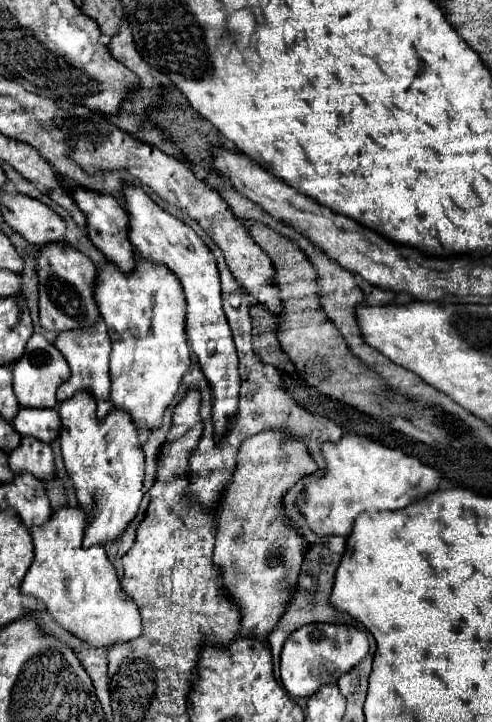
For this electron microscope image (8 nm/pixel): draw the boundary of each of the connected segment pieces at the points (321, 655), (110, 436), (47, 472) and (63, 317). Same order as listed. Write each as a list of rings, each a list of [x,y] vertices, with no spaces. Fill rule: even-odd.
[[[311,623],[299,627],[285,641],[281,651],[281,681],[283,687],[297,699],[311,697],[323,683],[335,681],[335,675],[351,671],[367,655],[369,643],[363,629],[353,625]]]
[[[87,393],[71,397],[59,405],[61,417],[61,453],[65,469],[75,483],[77,501],[85,511],[91,511],[91,523],[85,531],[83,547],[105,545],[117,539],[129,521],[135,517],[137,507],[143,497],[143,449],[139,443],[139,433],[131,425],[131,417],[123,409],[111,407],[103,421],[97,419],[95,401]]]
[[[21,437],[23,445],[19,449],[13,449],[13,453],[7,453],[9,467],[13,473],[29,471],[37,479],[53,479],[55,477],[55,465],[53,465],[53,451],[49,443],[43,443],[33,437]]]
[[[55,241],[37,249],[35,269],[39,277],[39,323],[45,331],[61,333],[95,325],[99,321],[99,311],[93,301],[93,281],[97,267],[87,255],[83,255],[67,241]]]

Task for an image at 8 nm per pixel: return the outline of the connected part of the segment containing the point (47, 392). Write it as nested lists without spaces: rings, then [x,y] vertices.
[[[33,333],[31,341],[27,341],[27,349],[23,351],[23,357],[13,367],[15,397],[17,397],[19,405],[23,405],[23,407],[37,407],[37,409],[55,407],[57,405],[55,391],[63,381],[69,379],[69,375],[71,375],[71,369],[69,369],[67,361],[63,359],[63,355],[55,349],[55,345],[45,335]]]

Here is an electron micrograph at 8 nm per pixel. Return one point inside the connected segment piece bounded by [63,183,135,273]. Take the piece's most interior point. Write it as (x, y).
(107, 223)

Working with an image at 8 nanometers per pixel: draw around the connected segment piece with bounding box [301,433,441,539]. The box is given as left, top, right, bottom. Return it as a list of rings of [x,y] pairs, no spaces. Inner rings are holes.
[[[345,433],[339,443],[323,443],[323,457],[327,469],[321,479],[305,487],[305,505],[301,505],[307,525],[319,537],[341,535],[347,539],[359,513],[371,509],[403,509],[411,501],[437,491],[441,485],[439,473],[419,459],[355,433]]]

